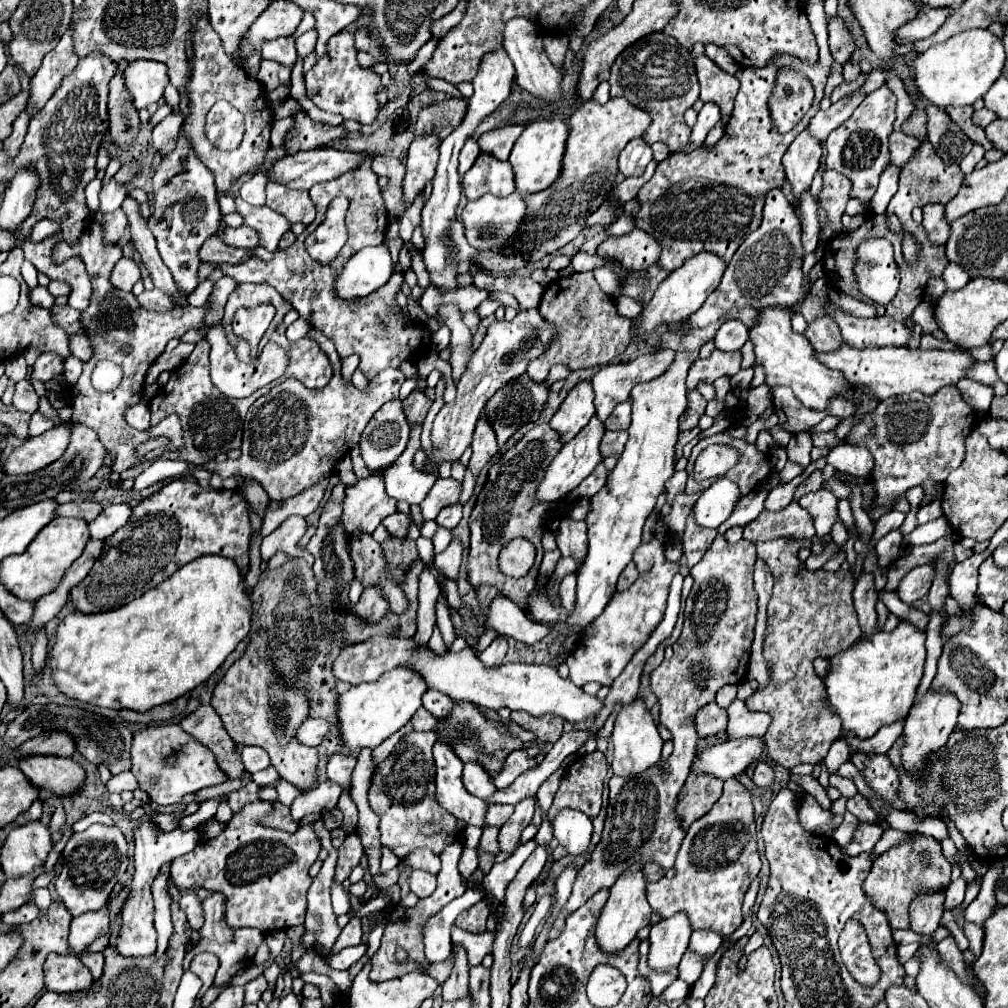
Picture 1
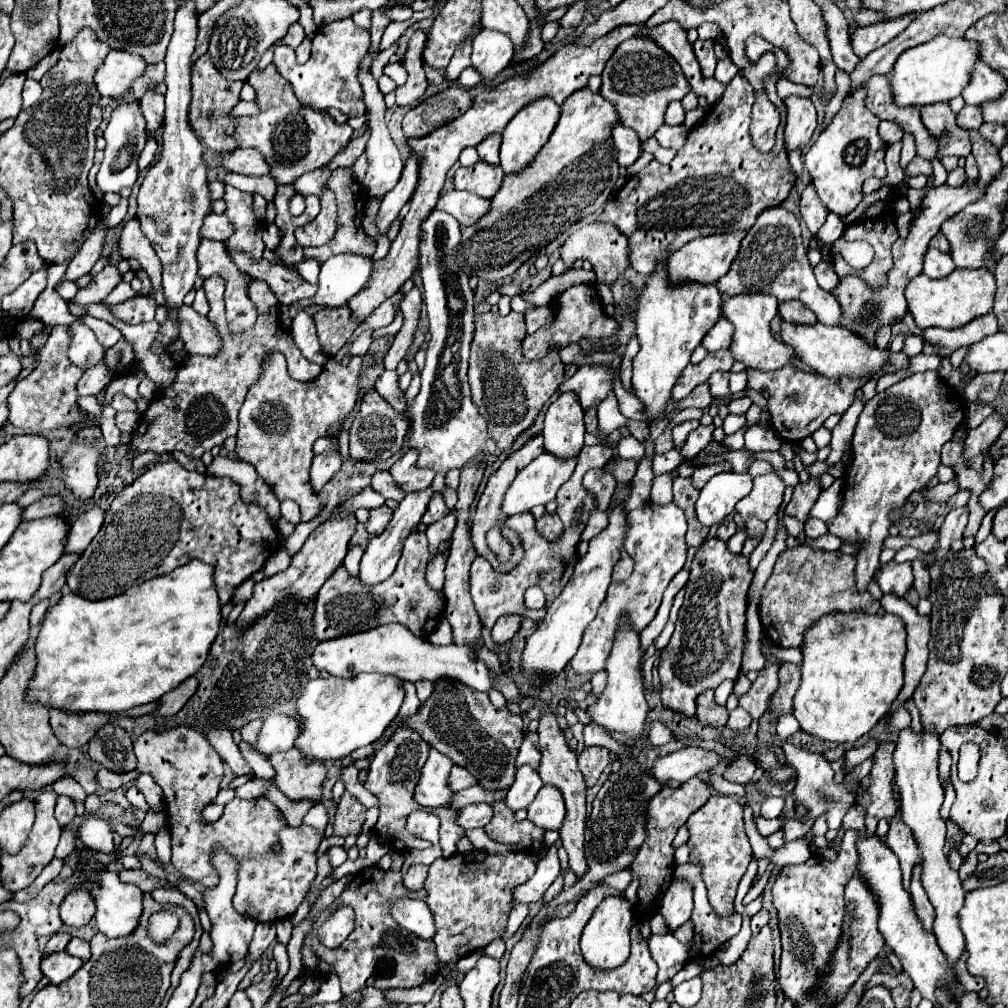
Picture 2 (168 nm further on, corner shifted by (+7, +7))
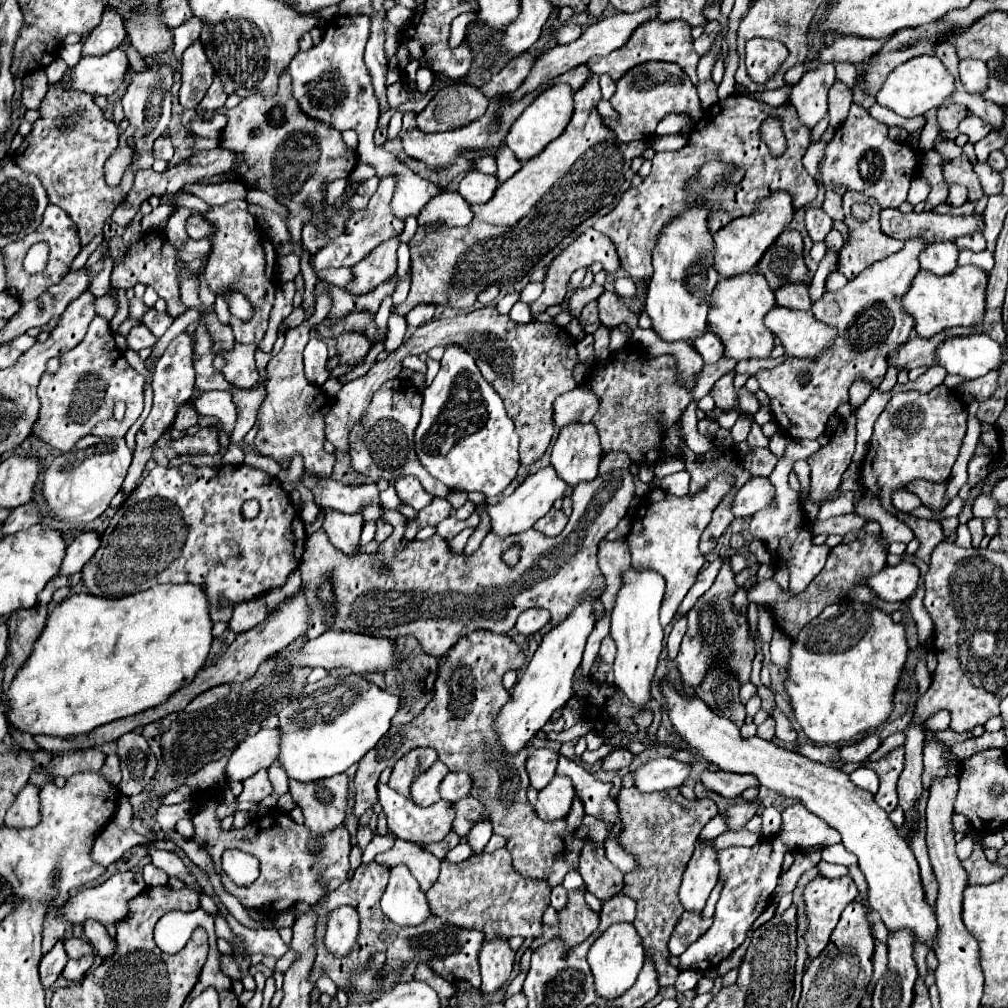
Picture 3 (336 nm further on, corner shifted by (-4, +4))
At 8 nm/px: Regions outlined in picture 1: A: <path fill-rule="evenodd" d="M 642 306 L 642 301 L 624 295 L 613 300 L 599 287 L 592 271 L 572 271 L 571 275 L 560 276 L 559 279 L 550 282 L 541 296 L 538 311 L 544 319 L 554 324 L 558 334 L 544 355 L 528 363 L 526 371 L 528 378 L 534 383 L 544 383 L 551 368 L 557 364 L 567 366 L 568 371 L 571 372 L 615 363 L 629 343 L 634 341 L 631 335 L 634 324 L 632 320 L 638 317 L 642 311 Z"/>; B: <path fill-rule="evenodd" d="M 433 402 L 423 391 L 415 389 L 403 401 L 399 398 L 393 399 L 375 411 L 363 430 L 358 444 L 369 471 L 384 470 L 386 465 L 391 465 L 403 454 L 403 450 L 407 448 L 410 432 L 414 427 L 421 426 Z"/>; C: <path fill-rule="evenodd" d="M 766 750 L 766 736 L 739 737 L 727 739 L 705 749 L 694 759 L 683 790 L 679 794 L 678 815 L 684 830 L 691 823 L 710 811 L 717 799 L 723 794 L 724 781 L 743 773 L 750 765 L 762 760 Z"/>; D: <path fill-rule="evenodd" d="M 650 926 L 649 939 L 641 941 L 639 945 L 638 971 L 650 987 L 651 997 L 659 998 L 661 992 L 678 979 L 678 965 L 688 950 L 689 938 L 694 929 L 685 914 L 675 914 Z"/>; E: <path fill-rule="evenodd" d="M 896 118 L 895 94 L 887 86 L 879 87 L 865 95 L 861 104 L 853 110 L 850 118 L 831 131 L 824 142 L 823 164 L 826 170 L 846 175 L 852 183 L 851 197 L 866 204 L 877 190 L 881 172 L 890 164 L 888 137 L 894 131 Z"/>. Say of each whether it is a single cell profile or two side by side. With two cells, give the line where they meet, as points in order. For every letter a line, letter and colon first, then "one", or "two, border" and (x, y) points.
A: two, border (615, 300), (616, 310), (622, 316), (631, 320)
B: two, border (402, 401), (402, 411), (407, 424), (412, 429)
C: two, border (692, 771), (713, 774), (723, 782)
D: two, border (649, 939), (646, 956), (647, 965), (658, 973), (674, 967), (677, 968)
E: one

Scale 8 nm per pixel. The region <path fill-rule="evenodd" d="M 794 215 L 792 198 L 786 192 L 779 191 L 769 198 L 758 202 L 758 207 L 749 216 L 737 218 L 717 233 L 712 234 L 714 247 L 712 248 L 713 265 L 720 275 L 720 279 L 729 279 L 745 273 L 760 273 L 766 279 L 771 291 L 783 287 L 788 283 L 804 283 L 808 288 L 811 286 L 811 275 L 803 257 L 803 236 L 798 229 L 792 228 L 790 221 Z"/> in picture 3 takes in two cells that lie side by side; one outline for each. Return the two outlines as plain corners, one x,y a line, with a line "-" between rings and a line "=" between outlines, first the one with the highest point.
779,191
759,201
756,210
749,216
737,218
712,234
713,265
720,279
729,279
729,277
752,272
753,267
762,259
764,251
778,239
780,231
791,225
793,215
792,198
788,193
=
786,227
764,251
752,273
763,275
773,292
788,283
804,283
809,288
812,280
803,257
803,243
798,229

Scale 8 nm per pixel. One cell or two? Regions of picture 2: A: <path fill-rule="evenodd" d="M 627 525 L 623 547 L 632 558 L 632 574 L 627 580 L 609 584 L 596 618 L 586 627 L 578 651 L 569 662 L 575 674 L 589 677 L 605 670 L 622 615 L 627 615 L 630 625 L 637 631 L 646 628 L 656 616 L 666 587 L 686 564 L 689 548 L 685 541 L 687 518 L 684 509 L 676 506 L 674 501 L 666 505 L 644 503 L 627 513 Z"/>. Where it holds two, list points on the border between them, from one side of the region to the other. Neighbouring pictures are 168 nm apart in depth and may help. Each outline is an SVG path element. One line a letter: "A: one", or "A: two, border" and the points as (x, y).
A: one

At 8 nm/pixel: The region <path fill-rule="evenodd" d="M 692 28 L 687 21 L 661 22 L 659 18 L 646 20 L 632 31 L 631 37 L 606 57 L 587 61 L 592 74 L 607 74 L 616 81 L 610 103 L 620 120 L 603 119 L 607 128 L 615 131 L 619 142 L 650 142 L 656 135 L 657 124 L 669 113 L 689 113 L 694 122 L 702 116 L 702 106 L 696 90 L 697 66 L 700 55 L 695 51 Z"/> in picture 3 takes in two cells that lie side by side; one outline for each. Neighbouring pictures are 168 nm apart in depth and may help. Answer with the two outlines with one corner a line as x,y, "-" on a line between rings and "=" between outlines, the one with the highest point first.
659,18
646,20
645,23
636,27
632,31
631,37
615,51
611,52
606,57
594,57
587,61
589,69
592,74
597,76
607,74
612,81
617,81
622,78
623,74
632,70
632,67
640,65
640,63
647,62
671,62
679,65
691,82
698,83
697,66
700,60
700,55
695,51
694,40
692,37
692,28
687,21
673,20
668,22
661,22
=
647,62
632,67
632,70
627,71
616,81
615,92
611,96
610,103
620,116
620,120
604,118
603,121
607,128
615,131
619,142
624,143
650,142
656,135
657,124
669,113
689,113
694,122
699,121
702,116
702,106
696,84
691,82
679,65
671,62

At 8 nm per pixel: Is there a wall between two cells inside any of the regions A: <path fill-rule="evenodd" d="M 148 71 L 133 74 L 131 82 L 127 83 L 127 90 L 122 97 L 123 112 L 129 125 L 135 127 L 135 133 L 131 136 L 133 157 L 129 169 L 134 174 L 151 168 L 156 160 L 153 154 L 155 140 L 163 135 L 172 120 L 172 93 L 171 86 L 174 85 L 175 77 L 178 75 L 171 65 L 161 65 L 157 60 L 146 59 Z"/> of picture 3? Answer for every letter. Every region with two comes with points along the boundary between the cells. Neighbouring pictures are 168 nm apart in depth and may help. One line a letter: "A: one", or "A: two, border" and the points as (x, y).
A: one

